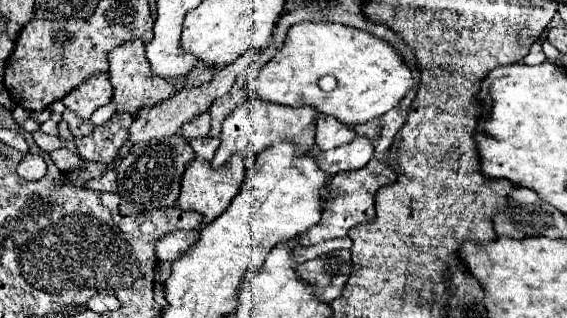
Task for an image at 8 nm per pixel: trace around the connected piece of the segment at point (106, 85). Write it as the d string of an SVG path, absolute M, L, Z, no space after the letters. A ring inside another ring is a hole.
M107 72L93 74L91 78L87 78L87 82L77 86L63 98L63 104L81 118L89 118L99 106L107 102L111 102L111 82Z

